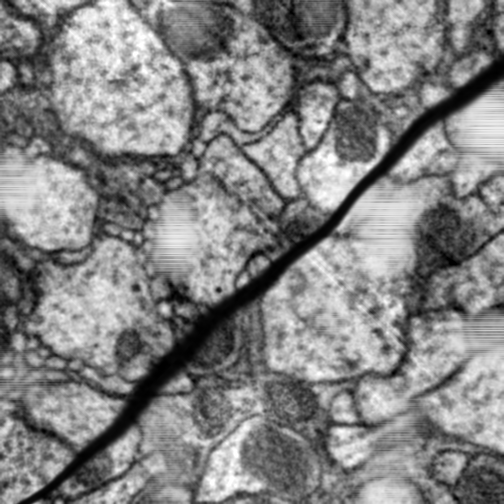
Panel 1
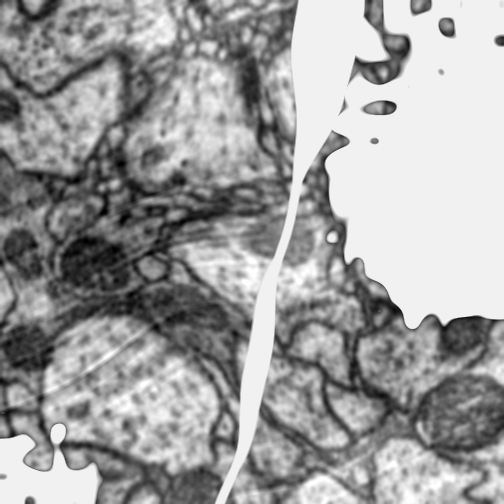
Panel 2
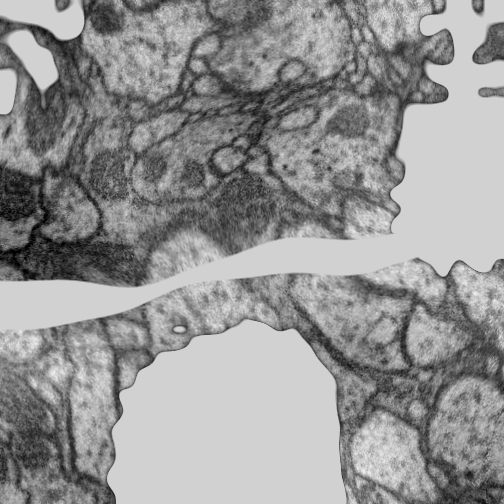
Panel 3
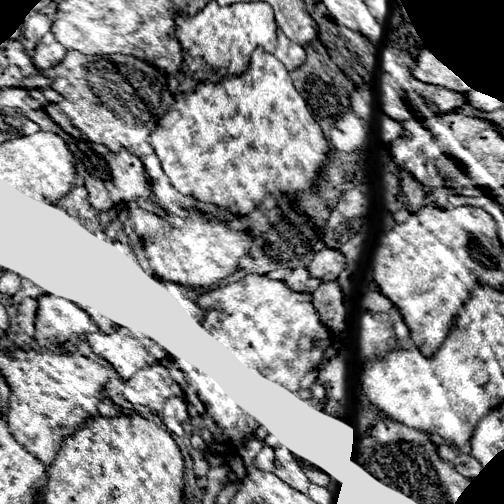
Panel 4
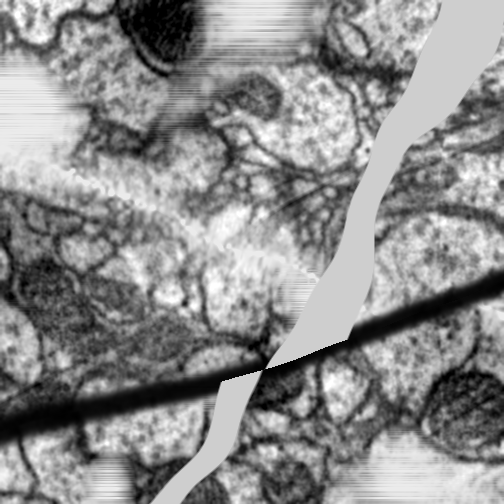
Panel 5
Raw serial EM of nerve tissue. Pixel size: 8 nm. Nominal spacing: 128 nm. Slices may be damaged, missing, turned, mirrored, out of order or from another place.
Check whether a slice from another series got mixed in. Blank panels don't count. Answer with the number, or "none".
none

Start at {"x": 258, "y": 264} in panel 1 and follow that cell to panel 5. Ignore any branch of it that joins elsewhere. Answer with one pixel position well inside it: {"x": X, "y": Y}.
{"x": 195, "y": 301}

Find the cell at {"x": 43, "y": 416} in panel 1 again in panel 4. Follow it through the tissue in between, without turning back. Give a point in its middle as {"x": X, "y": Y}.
{"x": 426, "y": 269}

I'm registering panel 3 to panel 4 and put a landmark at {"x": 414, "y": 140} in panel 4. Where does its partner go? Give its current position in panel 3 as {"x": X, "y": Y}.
{"x": 46, "y": 174}

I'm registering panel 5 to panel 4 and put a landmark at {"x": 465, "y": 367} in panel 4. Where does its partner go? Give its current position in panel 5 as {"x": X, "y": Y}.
{"x": 80, "y": 60}

